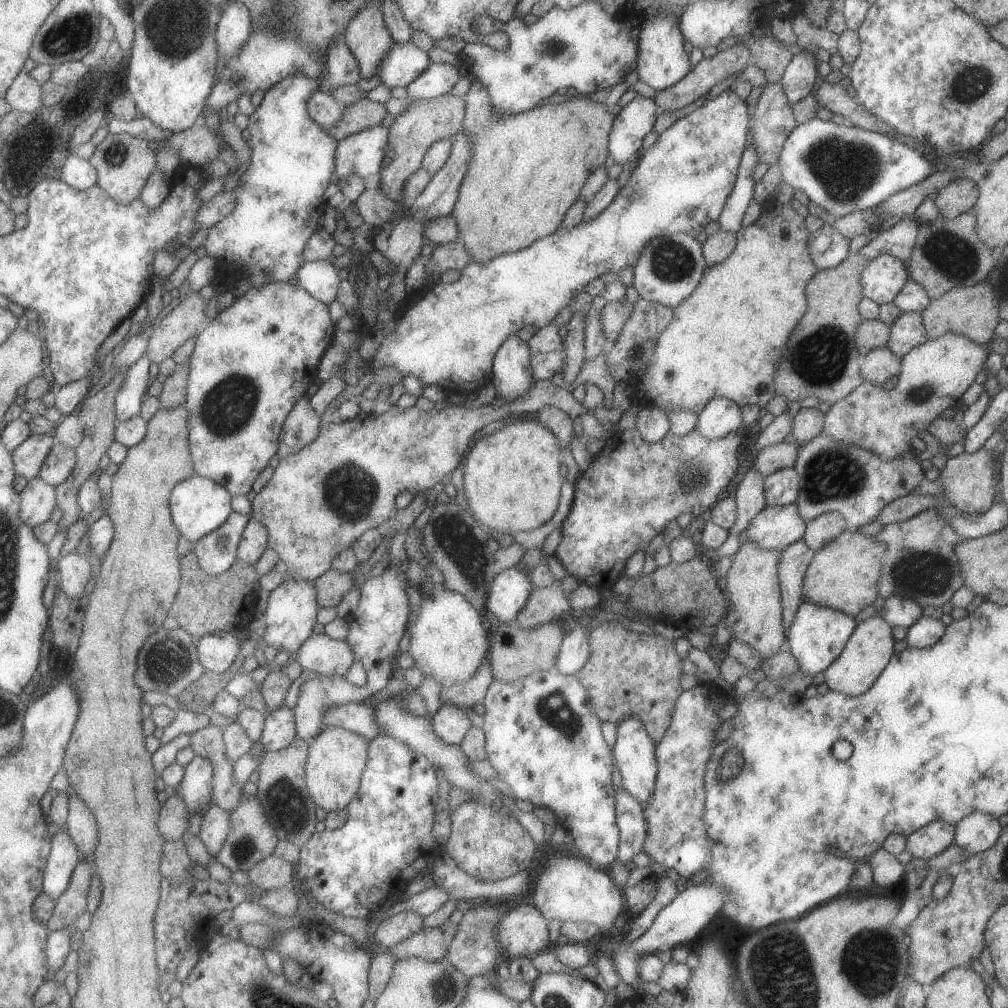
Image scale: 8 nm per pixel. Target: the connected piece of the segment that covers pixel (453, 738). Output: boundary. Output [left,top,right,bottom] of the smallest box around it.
[433,704,474,747]

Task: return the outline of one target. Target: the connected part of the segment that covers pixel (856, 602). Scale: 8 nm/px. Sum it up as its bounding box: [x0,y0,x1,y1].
[802,528,886,618]

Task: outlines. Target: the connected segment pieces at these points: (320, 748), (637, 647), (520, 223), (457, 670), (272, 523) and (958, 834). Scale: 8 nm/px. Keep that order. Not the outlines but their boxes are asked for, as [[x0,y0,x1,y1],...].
[[308,727,371,812],[578,622,682,744],[454,80,614,264],[410,585,491,686],[252,380,588,581],[954,812,1002,855]]

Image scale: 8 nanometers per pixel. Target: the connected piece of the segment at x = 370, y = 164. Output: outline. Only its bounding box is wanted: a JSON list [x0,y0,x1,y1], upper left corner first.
[336,125,391,178]

